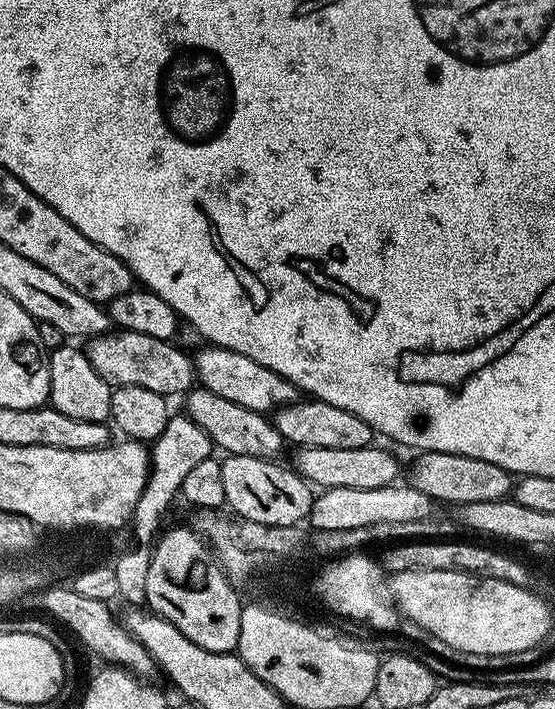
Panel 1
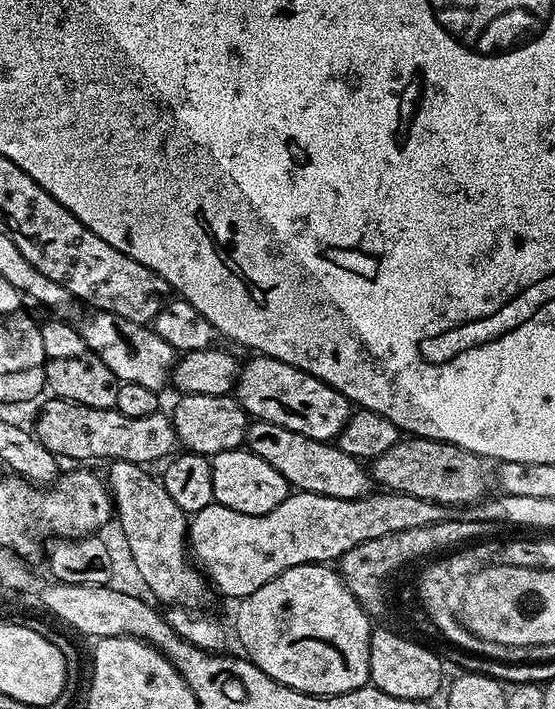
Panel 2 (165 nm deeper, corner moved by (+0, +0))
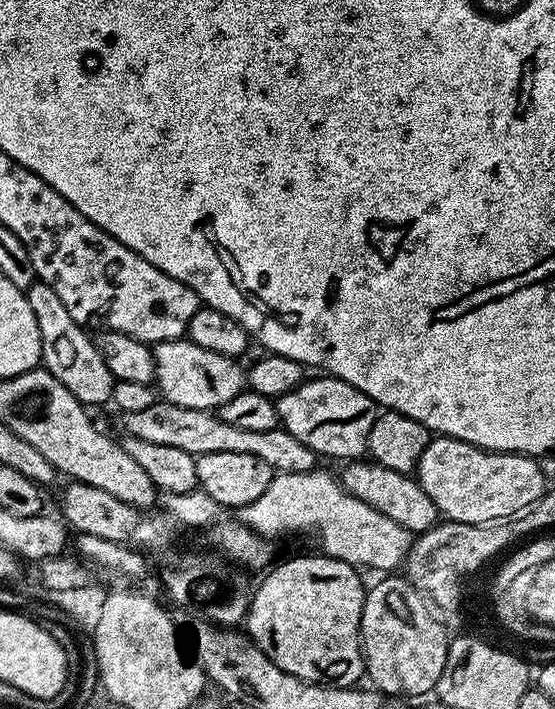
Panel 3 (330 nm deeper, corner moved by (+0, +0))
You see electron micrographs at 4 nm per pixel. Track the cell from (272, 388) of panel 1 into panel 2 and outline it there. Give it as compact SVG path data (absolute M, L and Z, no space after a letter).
M259 354L253 355L251 358L253 360L245 368L243 365L239 369L234 389L237 402L242 405L249 417L274 422L274 426L286 426L286 430L306 434L315 440L335 441L337 434L342 430L342 426L346 426L346 422L352 417L354 405L351 400L345 398L338 390L334 390L334 386L319 380L314 374L290 366L286 362Z

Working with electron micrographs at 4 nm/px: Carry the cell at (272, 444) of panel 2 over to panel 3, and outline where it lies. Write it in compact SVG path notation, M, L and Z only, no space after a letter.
M361 458L343 465L338 472L338 479L354 498L366 502L366 506L374 506L378 514L386 514L386 518L394 518L398 526L402 526L410 534L419 534L430 530L441 519L438 506L434 506L434 498L422 490L420 481L411 475L398 470L386 470L386 466Z

